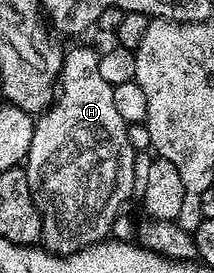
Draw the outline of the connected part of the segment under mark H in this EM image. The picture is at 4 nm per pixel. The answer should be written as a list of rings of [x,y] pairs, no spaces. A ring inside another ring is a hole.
[[[78,45],[74,50],[67,52],[62,59],[62,70],[58,76],[56,86],[56,96],[49,109],[35,120],[34,134],[32,135],[31,148],[26,153],[24,168],[28,187],[32,191],[34,206],[38,208],[38,215],[42,218],[40,230],[41,244],[51,253],[59,255],[69,255],[80,253],[86,246],[94,245],[107,236],[106,224],[117,215],[122,209],[122,204],[134,193],[134,145],[130,142],[130,133],[126,130],[126,121],[122,118],[122,113],[118,110],[118,101],[114,98],[115,86],[108,83],[108,79],[103,79],[100,75],[100,53],[99,50],[89,49],[86,45]]]

